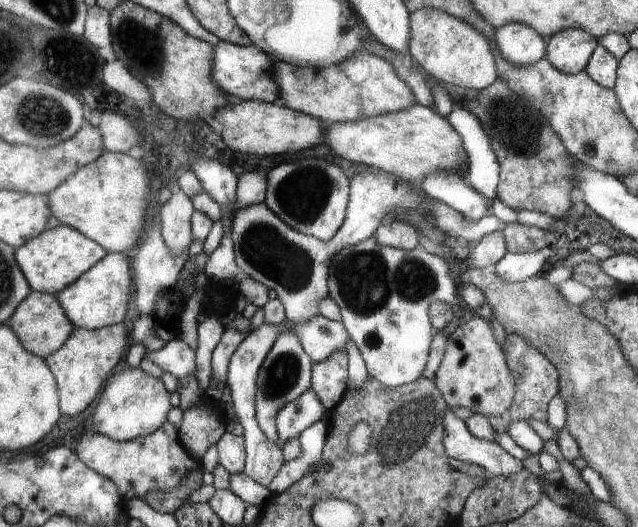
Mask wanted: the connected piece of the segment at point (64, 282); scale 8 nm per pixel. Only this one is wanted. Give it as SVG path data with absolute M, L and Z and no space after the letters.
M68 225L45 230L16 249L16 262L31 282L33 291L58 294L72 282L76 282L87 270L103 260L109 252L94 239Z

